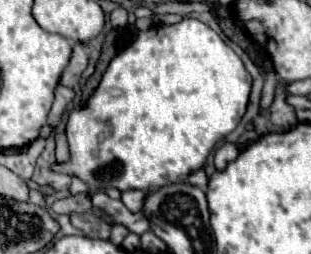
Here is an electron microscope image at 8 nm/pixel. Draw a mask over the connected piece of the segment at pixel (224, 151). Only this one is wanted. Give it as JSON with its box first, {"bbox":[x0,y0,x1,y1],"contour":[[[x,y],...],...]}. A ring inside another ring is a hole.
{"bbox":[215,142,239,170],"contour":[[[223,142],[223,144],[217,148],[217,152],[215,152],[215,166],[217,166],[217,170],[223,170],[231,160],[237,158],[237,154],[239,154],[239,148],[237,148],[235,144]]]}

